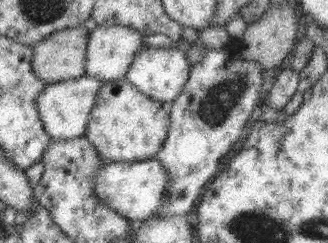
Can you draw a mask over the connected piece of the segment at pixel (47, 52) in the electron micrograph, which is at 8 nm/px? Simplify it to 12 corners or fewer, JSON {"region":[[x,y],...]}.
{"region":[[81,25],[32,45],[47,84],[83,76],[89,34]]}

